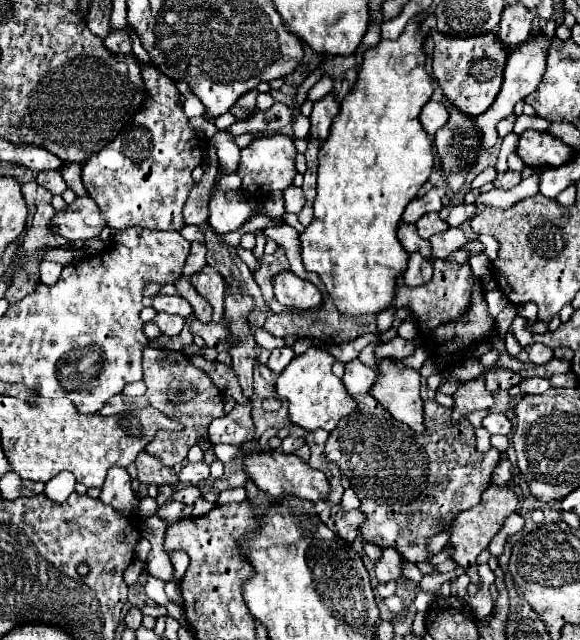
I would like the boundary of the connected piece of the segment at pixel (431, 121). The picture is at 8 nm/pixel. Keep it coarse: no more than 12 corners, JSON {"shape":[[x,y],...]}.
{"shape":[[431,99],[419,113],[429,135],[447,123],[445,105]]}

